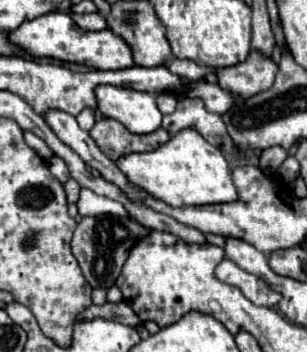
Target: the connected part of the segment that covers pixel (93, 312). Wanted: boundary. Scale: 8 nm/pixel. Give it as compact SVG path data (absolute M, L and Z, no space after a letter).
M107 301L105 305L91 305L77 319L97 319L97 317L109 319L109 321L119 321L119 323L129 325L129 327L141 327L143 325L139 315L125 301L119 301L119 303Z

